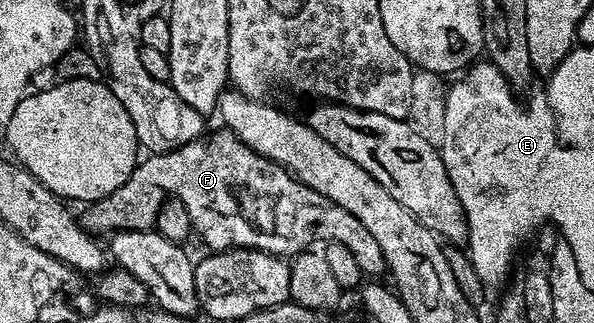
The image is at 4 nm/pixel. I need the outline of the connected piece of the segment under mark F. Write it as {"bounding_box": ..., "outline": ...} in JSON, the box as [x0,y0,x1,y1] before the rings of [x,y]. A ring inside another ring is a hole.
{"bounding_box":[78,128,386,278],"outline":[[[218,128],[212,136],[191,141],[171,152],[158,152],[148,156],[149,160],[141,159],[132,171],[132,176],[118,190],[114,190],[108,196],[100,200],[91,201],[84,213],[79,213],[78,223],[97,238],[108,238],[117,232],[146,232],[157,227],[158,221],[169,203],[170,198],[175,198],[183,204],[187,219],[200,224],[200,234],[204,238],[208,250],[222,252],[234,248],[252,248],[264,251],[274,256],[283,258],[295,258],[304,251],[311,249],[318,240],[324,244],[340,243],[356,254],[358,266],[363,275],[376,278],[382,270],[385,271],[386,261],[384,251],[378,244],[377,238],[366,229],[360,219],[356,218],[350,210],[338,205],[324,194],[319,194],[313,187],[307,186],[299,178],[294,176],[281,164],[274,163],[260,153],[254,151],[244,143],[232,131]],[[259,198],[276,198],[282,202],[292,202],[292,210],[288,222],[274,220],[270,227],[262,228],[253,220],[244,216],[244,210],[252,210]]]}

